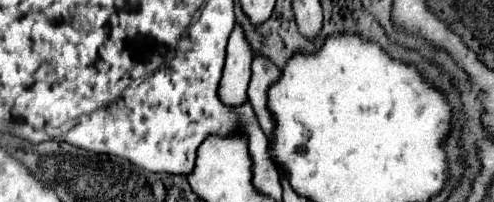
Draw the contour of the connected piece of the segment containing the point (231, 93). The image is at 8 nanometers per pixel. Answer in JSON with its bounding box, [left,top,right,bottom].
[219,23,251,105]

